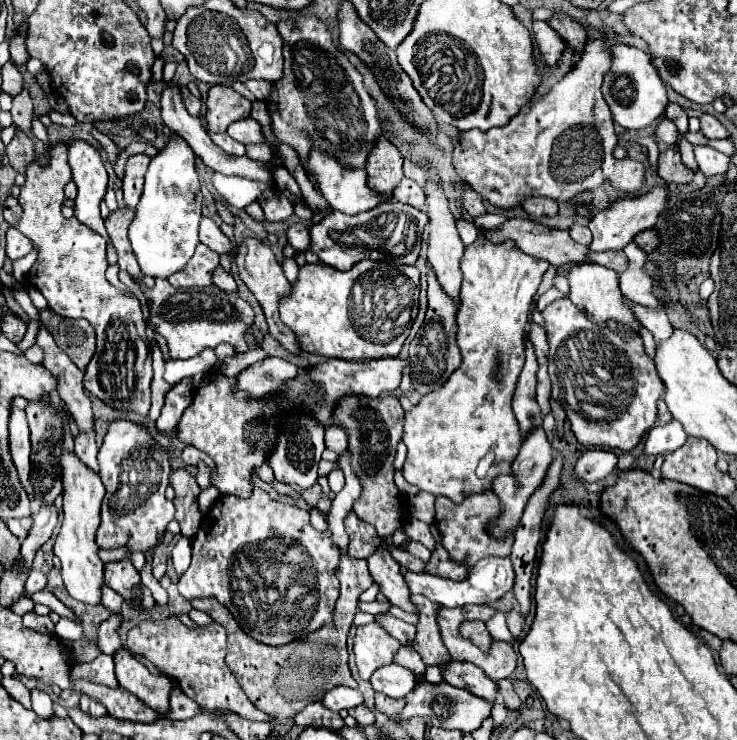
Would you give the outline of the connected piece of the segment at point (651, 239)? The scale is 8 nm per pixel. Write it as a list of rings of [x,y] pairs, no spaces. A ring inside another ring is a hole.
[[[645,230],[645,232],[637,234],[633,240],[635,240],[635,244],[637,244],[641,250],[645,250],[647,254],[653,252],[653,250],[659,246],[659,242],[657,242],[657,232],[655,232],[655,230]]]

